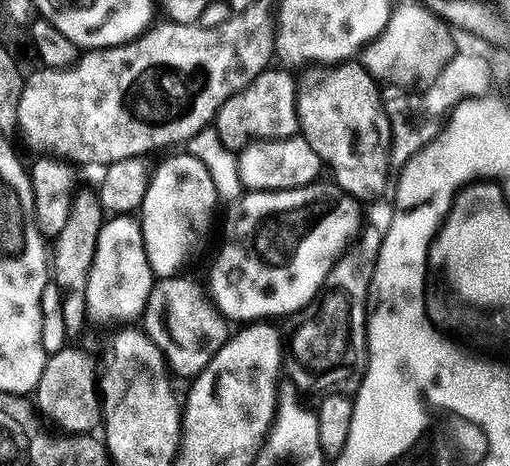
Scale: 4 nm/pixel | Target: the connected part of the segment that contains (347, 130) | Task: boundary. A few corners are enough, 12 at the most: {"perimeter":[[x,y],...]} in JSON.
{"perimeter":[[354,59],[296,81],[300,136],[343,190],[386,189],[390,120]]}

